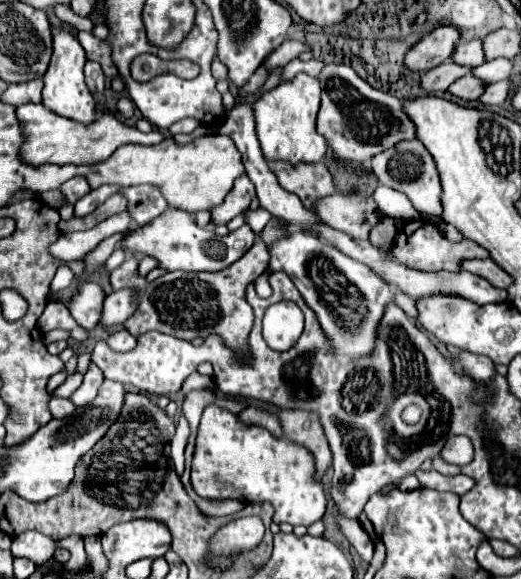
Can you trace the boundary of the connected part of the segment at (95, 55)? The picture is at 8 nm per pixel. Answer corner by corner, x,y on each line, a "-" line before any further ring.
78,32
78,40
80,40
82,48
86,50
88,60
100,62
106,76
110,76
110,78
118,76
118,68
112,60
112,50
110,50
110,44
106,40
98,40
92,32

